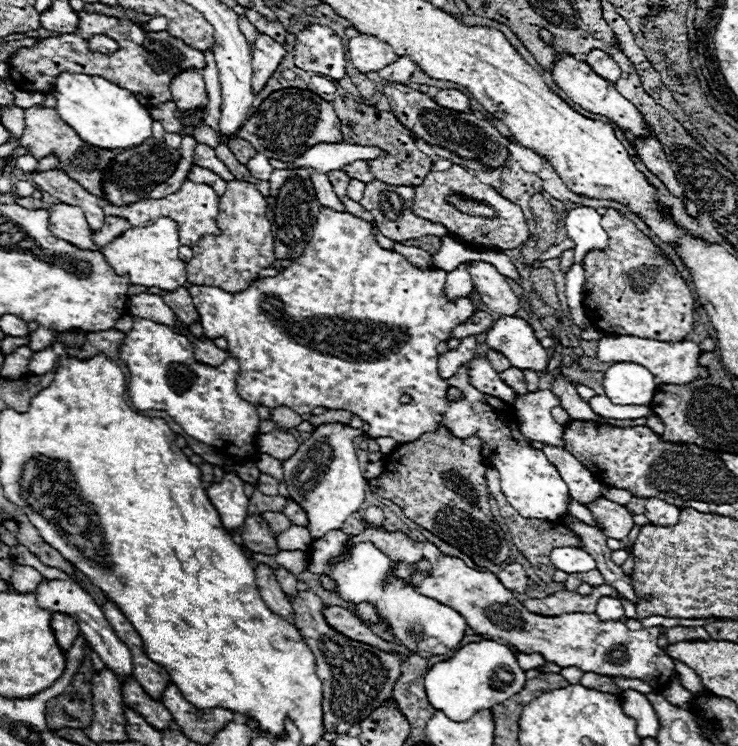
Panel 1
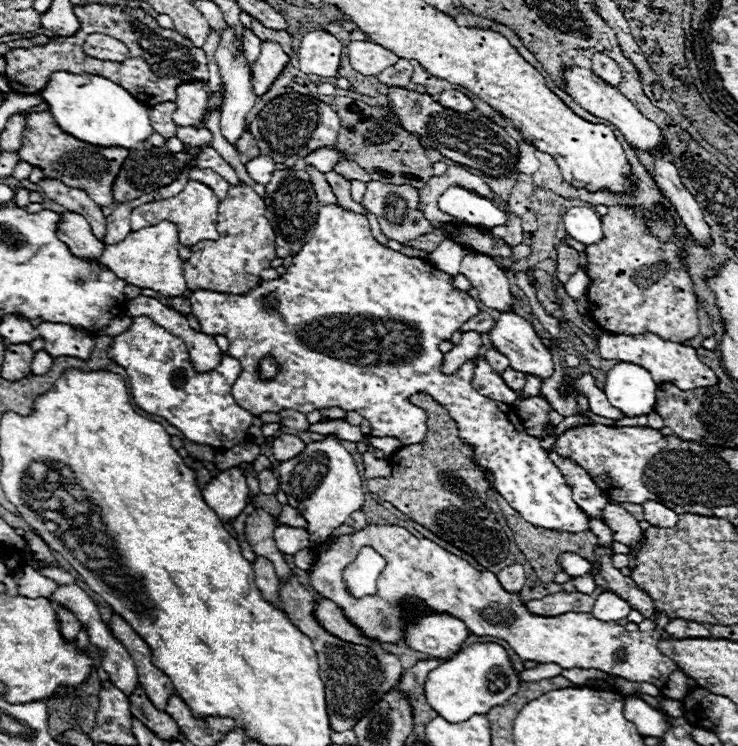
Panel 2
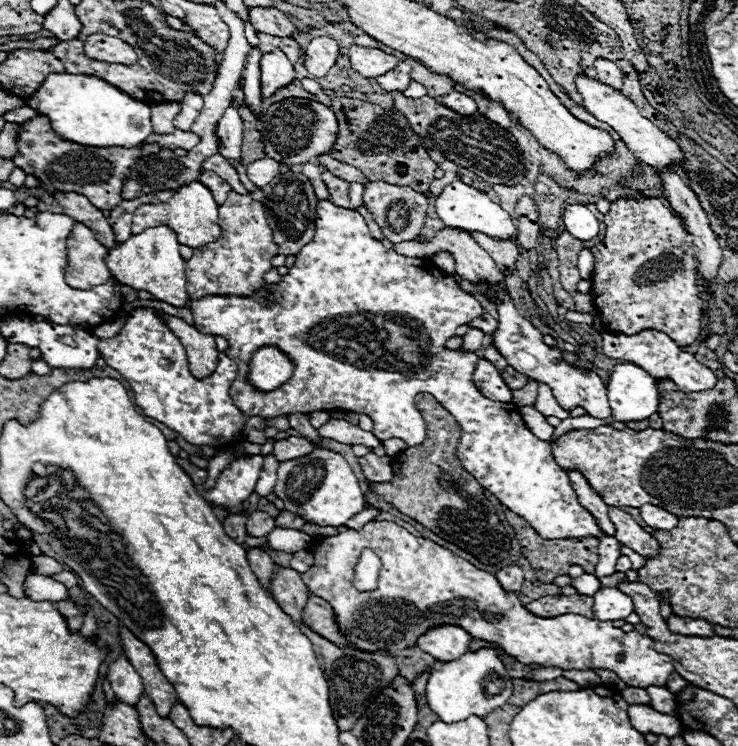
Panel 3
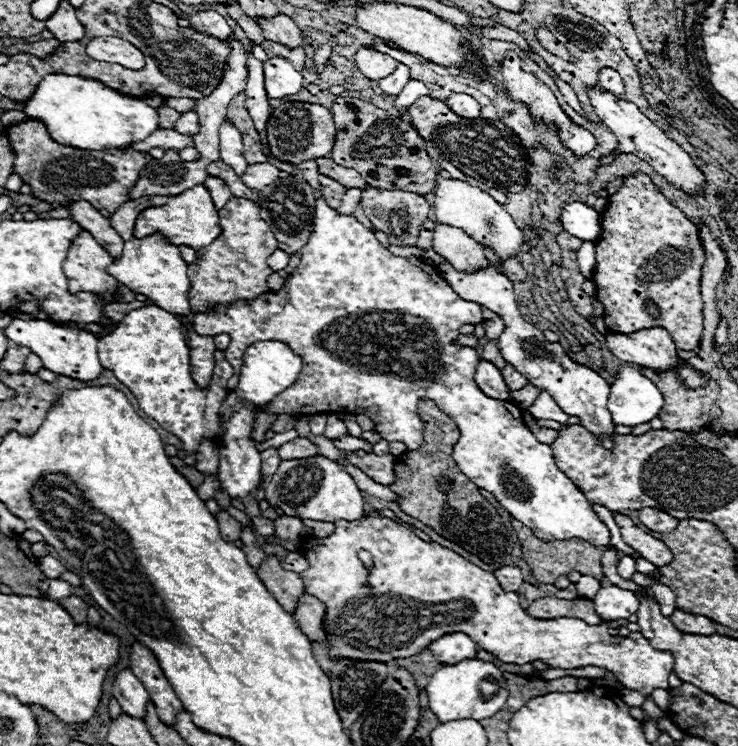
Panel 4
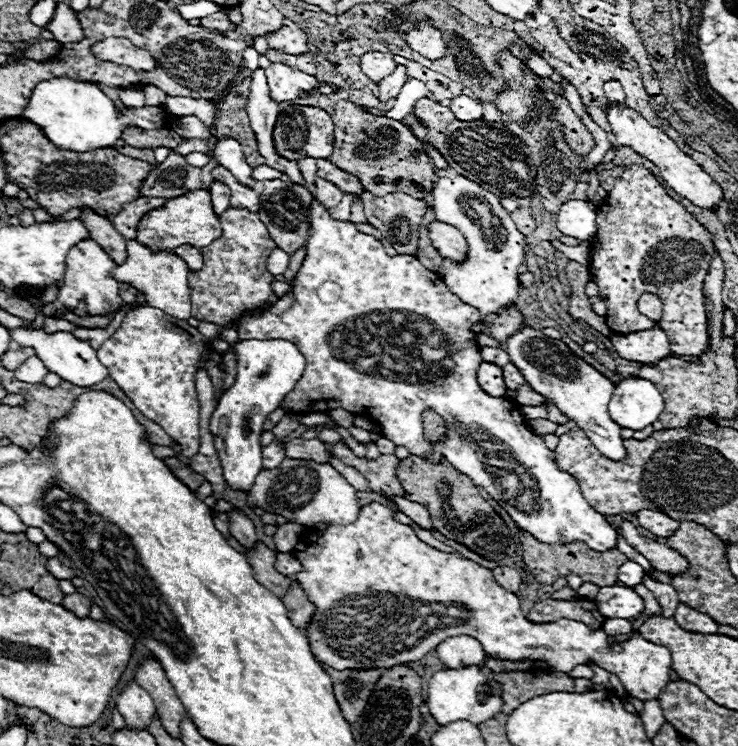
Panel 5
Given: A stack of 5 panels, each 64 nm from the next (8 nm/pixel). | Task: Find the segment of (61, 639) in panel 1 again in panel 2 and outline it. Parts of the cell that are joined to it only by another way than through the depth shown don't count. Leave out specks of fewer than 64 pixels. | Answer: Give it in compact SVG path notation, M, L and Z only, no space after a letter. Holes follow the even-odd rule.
M54 604L54 610L58 614L58 620L60 620L60 628L62 628L64 638L66 640L74 640L76 634L80 632L80 628L82 628L82 624L76 618L76 614L70 612L70 610L66 610L66 608L62 608L62 606L58 606L58 604Z

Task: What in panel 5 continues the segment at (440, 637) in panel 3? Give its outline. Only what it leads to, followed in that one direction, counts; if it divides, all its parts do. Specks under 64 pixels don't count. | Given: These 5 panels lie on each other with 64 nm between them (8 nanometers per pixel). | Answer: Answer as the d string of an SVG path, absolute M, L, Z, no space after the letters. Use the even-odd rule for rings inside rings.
M454 636L444 640L436 648L436 654L448 668L464 668L464 664L476 664L478 668L484 668L488 658L480 642L470 636Z

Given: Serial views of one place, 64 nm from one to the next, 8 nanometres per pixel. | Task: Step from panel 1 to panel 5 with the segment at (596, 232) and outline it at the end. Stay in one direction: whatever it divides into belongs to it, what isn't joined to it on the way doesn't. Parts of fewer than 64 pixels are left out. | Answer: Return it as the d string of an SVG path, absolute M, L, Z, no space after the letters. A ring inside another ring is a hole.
M568 200L556 214L556 228L578 240L592 240L596 234L596 206L586 200Z

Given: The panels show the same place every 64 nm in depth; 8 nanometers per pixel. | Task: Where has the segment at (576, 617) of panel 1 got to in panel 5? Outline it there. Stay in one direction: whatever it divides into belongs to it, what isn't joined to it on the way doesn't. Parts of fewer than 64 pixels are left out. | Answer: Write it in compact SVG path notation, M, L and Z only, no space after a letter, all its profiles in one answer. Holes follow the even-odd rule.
M372 502L372 504L366 504L360 508L360 516L354 524L350 526L336 526L336 524L330 524L326 528L326 534L318 534L316 530L304 530L300 534L300 540L294 548L294 556L300 560L302 564L302 570L298 574L294 574L296 582L300 584L300 588L304 590L304 594L308 596L308 600L312 600L312 604L316 604L316 612L312 614L312 620L304 632L304 636L308 636L308 644L312 648L312 654L316 656L316 660L320 664L326 664L330 668L336 668L336 670L360 670L360 668L394 668L394 666L402 666L402 664L408 664L408 662L416 662L416 660L422 660L428 652L436 650L436 646L440 642L444 642L446 638L452 638L452 636L460 636L460 634L466 634L466 636L472 636L476 640L480 640L482 648L486 654L490 654L492 658L498 658L498 660L546 660L550 664L550 668L556 672L564 672L564 674L570 674L570 670L574 670L578 664L586 664L586 660L592 660L596 662L600 668L608 670L610 674L616 674L620 678L620 682L624 684L624 690L632 696L632 698L638 698L642 702L648 702L648 700L656 700L658 692L668 684L668 672L670 672L670 652L668 648L664 646L658 646L658 644L652 644L648 640L644 640L642 636L634 636L622 644L614 644L610 642L610 638L604 634L604 630L596 630L592 632L586 624L582 622L576 622L576 620L558 620L558 622L552 622L552 624L534 624L534 622L528 622L520 610L520 600L516 594L512 592L506 592L492 576L492 572L472 560L466 560L466 558L460 558L456 554L446 554L446 552L440 552L432 546L428 546L426 542L422 542L418 536L416 536L416 530L408 524L400 524L398 520L394 520L394 514L398 512L398 506L394 502L390 504L382 504L382 502Z

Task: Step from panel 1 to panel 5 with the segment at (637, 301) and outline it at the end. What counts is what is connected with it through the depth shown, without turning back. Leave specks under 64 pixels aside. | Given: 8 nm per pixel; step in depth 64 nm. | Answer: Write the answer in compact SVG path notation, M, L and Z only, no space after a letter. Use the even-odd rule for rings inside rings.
M630 166L626 168L620 178L616 178L614 188L608 192L608 196L598 204L596 210L596 236L590 240L592 246L592 256L590 256L590 278L592 282L598 284L600 288L600 300L606 304L606 322L612 332L618 334L628 334L628 332L640 332L648 328L664 328L670 344L672 344L672 354L676 356L692 356L700 358L708 346L708 318L706 318L706 308L704 308L704 278L710 270L712 254L716 250L714 238L710 232L694 220L692 214L684 210L682 204L678 204L674 198L668 196L666 188L656 180L656 176L644 168L644 166ZM652 292L656 294L662 304L664 304L664 314L658 322L646 318L644 314L638 312L636 300L640 294Z

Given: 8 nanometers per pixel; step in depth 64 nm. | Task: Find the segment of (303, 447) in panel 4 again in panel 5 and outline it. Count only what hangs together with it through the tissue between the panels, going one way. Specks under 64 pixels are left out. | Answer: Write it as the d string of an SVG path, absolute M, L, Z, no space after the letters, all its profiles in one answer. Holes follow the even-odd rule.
M318 438L290 440L286 444L286 456L288 458L300 458L300 460L316 460L316 462L322 462L322 464L330 464L332 462L326 444L320 442Z

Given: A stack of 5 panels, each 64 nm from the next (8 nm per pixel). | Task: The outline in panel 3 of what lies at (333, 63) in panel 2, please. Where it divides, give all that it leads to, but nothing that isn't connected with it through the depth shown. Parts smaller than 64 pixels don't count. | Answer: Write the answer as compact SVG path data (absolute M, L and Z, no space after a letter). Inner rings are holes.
M320 36L312 38L308 48L304 50L304 68L314 76L326 76L326 72L332 68L338 54L338 44L332 38Z

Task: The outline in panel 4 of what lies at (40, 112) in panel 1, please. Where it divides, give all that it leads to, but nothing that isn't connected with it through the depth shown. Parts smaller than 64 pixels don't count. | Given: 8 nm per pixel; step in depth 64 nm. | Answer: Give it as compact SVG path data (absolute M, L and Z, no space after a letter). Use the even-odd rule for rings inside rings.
M24 120L4 128L8 144L14 152L12 172L30 186L32 196L48 202L56 208L68 208L72 200L88 200L96 210L116 212L124 200L128 200L128 190L140 178L144 164L148 160L136 150L78 150L54 142L46 126L38 120Z

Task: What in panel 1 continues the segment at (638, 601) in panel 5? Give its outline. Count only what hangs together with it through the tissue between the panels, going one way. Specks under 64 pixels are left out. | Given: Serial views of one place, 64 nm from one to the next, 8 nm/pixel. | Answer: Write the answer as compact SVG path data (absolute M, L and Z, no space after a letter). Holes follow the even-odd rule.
M614 596L600 598L598 604L596 604L596 616L600 620L620 620L620 618L624 618L624 606L622 606L620 598L614 598Z

